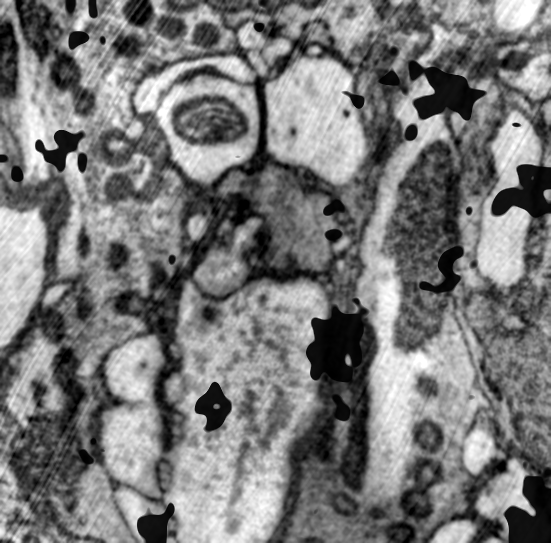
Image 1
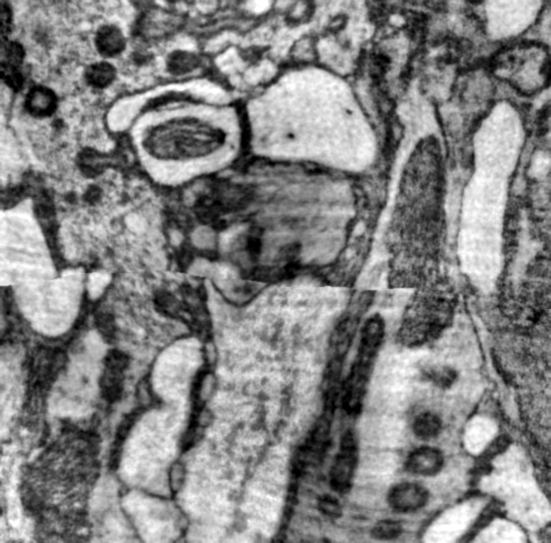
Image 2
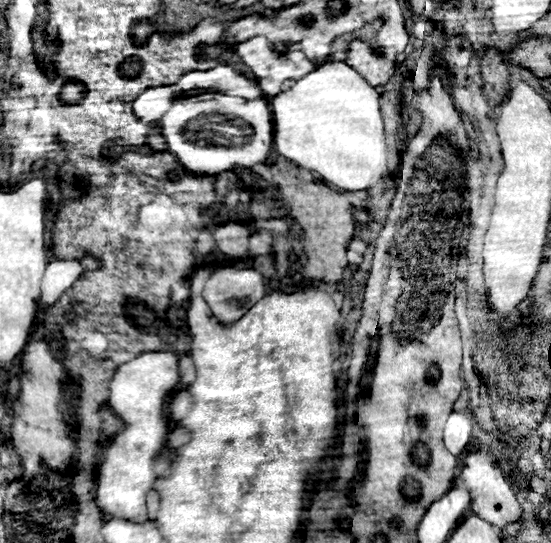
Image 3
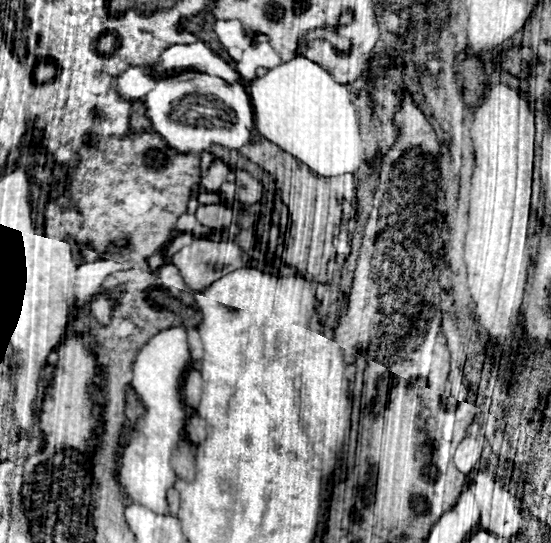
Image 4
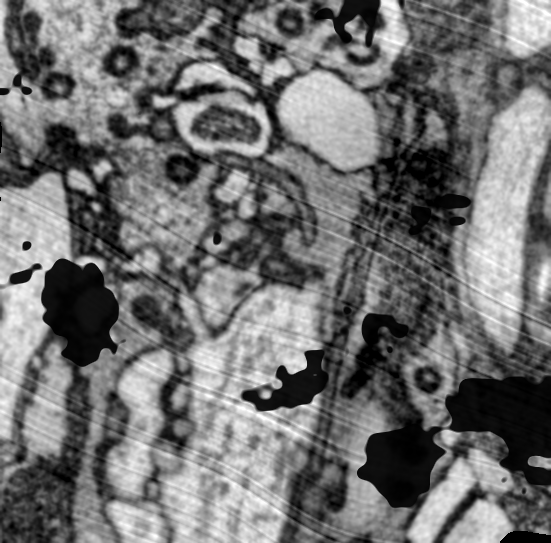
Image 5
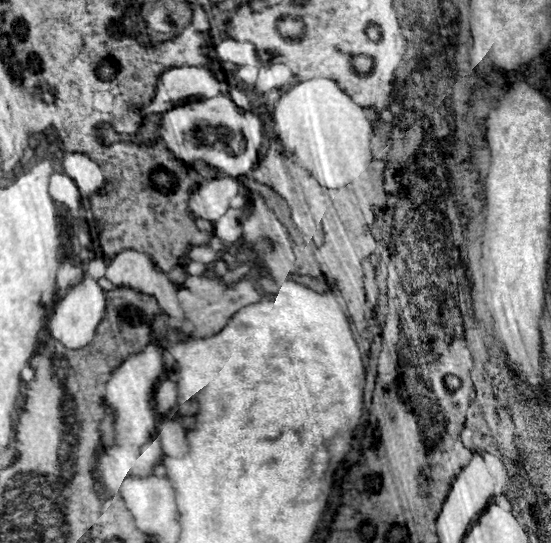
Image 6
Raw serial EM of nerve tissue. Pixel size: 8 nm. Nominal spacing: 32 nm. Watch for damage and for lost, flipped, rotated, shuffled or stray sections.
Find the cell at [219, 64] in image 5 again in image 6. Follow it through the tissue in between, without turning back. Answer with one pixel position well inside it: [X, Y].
[176, 87]

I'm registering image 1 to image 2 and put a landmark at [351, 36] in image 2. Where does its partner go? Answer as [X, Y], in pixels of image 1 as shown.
[363, 29]

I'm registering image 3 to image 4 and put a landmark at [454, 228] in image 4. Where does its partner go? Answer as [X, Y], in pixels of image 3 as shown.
[475, 224]

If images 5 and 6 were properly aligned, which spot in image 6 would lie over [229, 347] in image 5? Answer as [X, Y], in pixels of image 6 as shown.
[223, 347]

